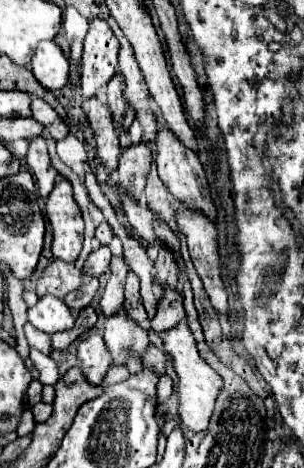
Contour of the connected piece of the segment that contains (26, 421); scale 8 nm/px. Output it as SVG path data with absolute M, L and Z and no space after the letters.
M25 409L23 411L23 415L21 415L21 423L19 423L19 427L17 427L17 435L21 437L21 435L27 435L27 433L31 433L33 431L33 427L35 427L35 419L33 419L33 413L31 413L31 409Z

